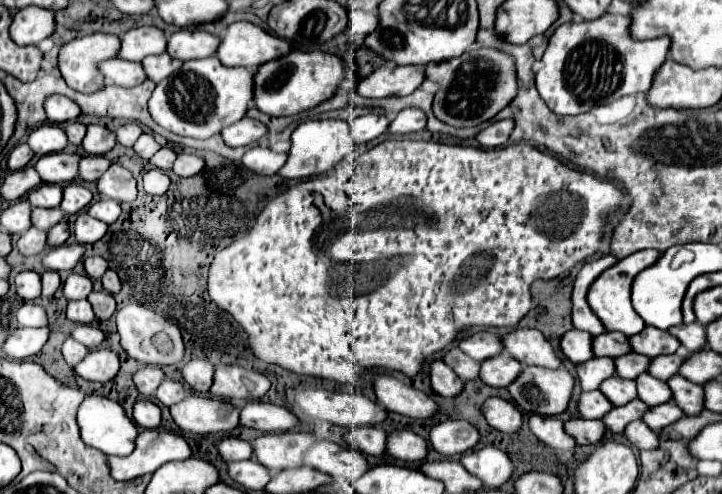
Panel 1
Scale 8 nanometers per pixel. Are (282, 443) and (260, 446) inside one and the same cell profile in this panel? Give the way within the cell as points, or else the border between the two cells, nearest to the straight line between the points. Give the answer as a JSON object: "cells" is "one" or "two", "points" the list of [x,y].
{"cells":"one","points":[[270,441]]}

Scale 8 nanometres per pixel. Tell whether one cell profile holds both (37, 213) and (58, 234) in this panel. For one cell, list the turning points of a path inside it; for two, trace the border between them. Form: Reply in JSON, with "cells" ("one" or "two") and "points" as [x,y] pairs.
{"cells":"two","points":[[47,231],[50,228],[52,228],[52,226],[58,224],[58,222],[65,220]]}

